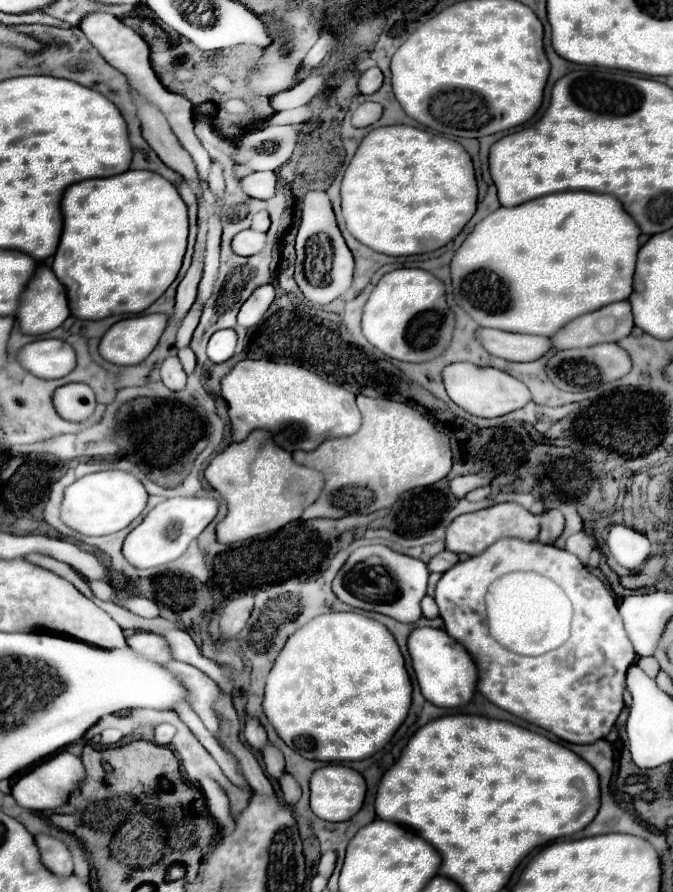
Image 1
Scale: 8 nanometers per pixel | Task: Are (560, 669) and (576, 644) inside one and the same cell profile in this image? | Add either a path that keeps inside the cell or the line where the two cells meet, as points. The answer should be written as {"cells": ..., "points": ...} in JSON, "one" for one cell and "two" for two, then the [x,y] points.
{"cells":"one","points":[[570,657]]}

